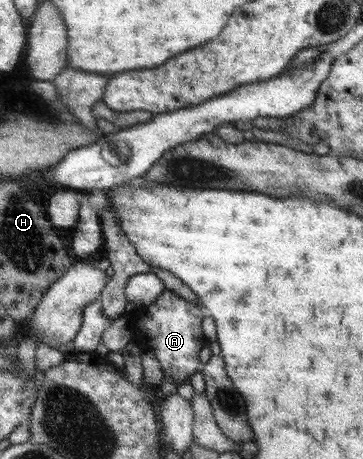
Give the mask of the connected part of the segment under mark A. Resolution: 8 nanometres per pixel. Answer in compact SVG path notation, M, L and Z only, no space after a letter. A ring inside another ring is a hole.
M165 289L151 305L144 307L142 311L133 310L130 314L135 339L143 350L154 352L155 358L161 364L163 377L173 379L177 387L190 380L193 373L201 367L199 351L205 347L205 335L201 331L203 306L201 302L192 302L174 291Z

